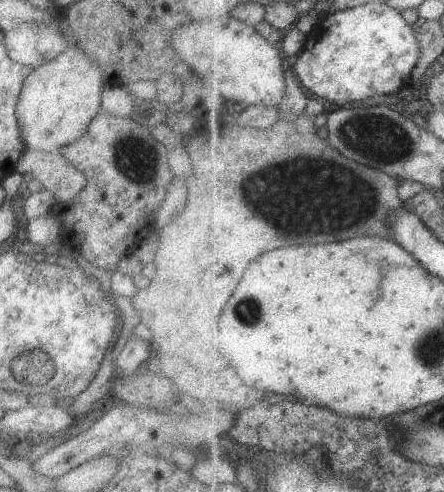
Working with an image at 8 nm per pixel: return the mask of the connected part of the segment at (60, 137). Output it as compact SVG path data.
M75 43L66 46L54 59L34 68L26 79L16 108L20 136L25 149L60 153L60 148L86 133L92 118L101 111L106 84L101 68Z

